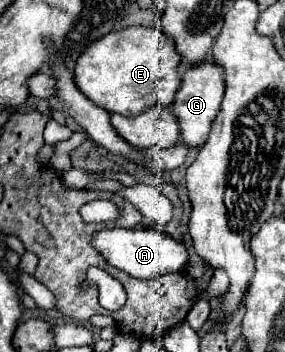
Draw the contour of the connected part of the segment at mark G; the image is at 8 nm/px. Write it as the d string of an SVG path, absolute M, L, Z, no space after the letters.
M207 59L203 65L195 67L195 69L187 69L181 81L181 87L175 95L173 101L173 115L179 121L179 133L181 133L181 145L185 145L187 149L199 149L207 143L209 133L211 133L211 125L219 113L221 107L221 99L225 93L223 87L223 69L217 69L217 65L213 65L211 59Z

